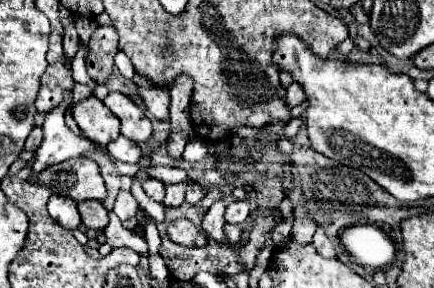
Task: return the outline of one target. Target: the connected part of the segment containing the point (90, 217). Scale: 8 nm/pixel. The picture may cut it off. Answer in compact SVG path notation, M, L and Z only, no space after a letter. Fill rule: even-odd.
M86 200L78 204L84 226L88 228L106 228L108 226L108 210L100 200Z

